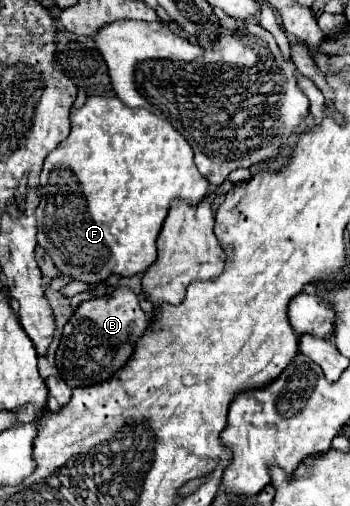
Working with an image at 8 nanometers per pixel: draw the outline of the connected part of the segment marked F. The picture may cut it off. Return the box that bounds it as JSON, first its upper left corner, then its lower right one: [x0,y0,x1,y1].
[35,96,211,284]

